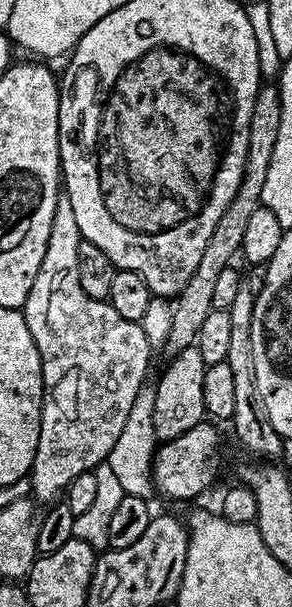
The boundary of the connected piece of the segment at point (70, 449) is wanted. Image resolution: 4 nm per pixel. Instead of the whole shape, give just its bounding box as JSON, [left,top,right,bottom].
[23,193,151,504]

